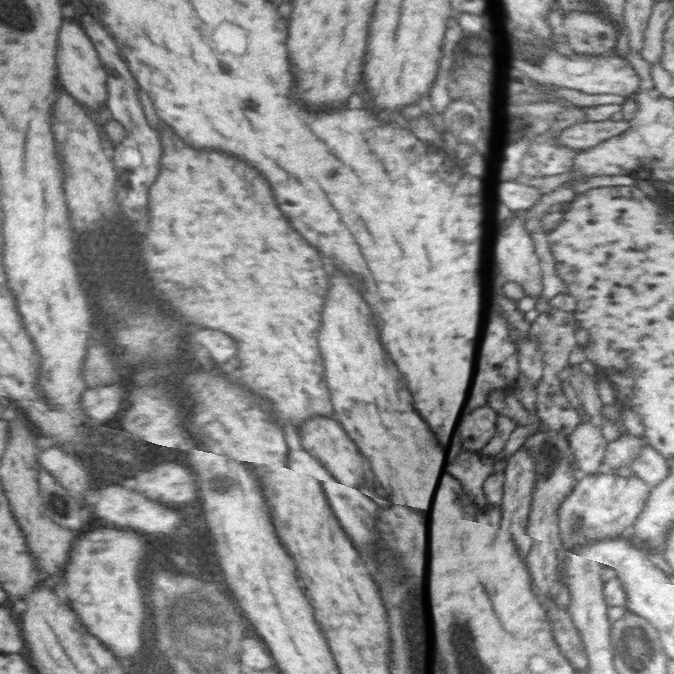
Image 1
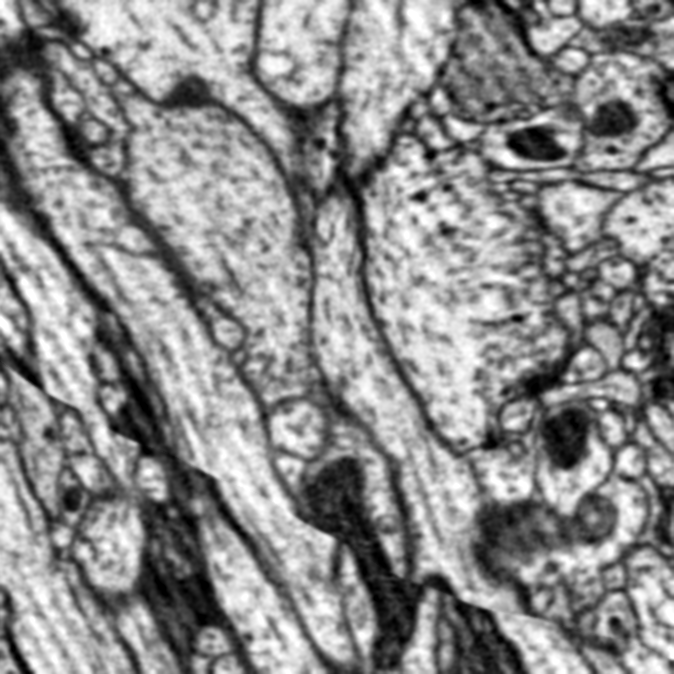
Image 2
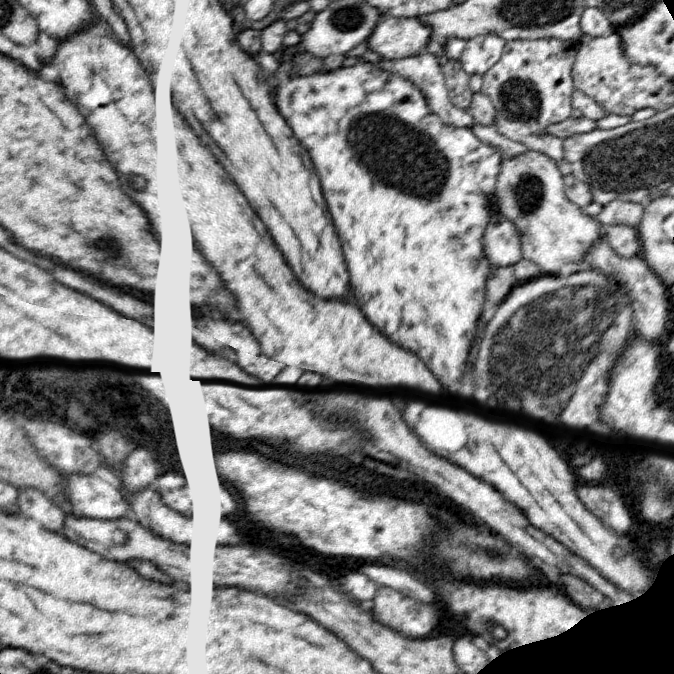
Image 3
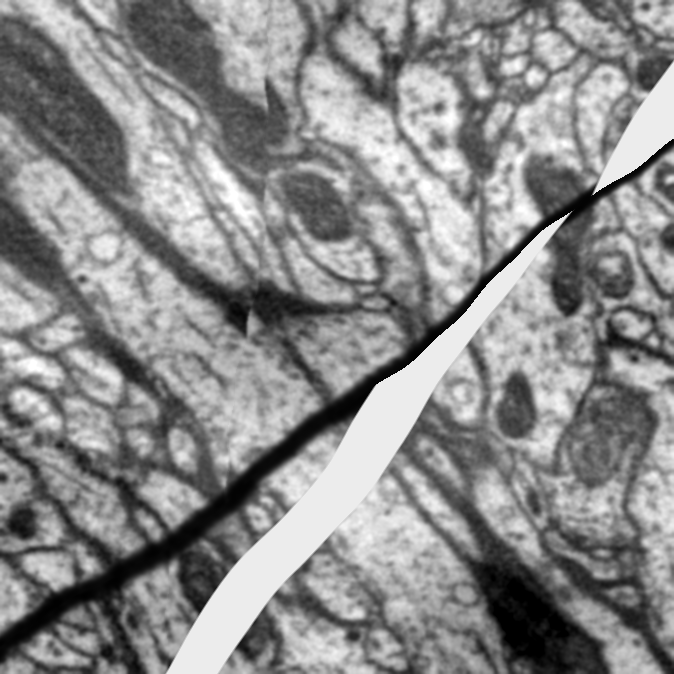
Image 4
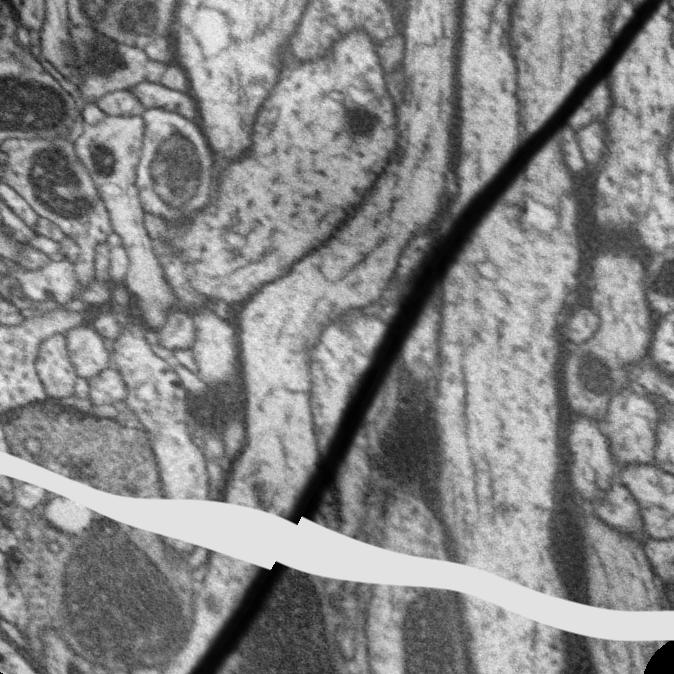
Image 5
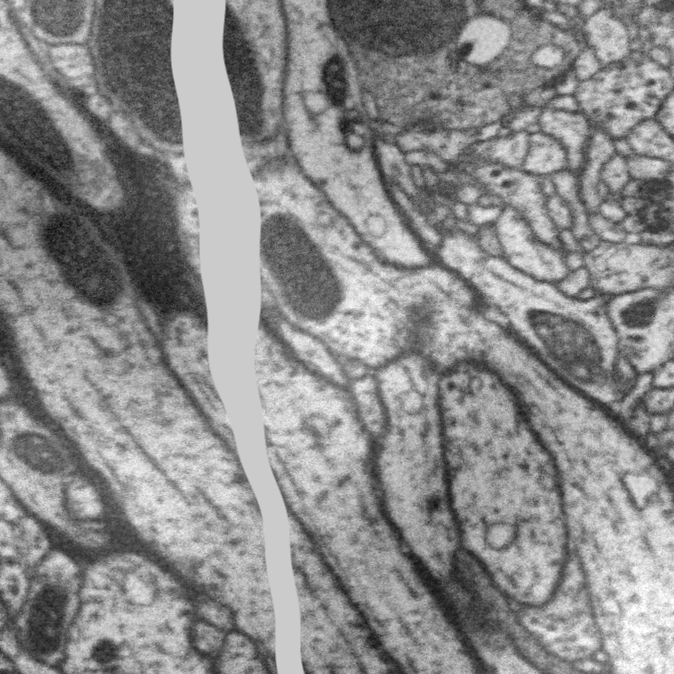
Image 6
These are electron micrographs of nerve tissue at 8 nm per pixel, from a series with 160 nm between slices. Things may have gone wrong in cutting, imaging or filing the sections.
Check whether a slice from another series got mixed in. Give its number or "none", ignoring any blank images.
none

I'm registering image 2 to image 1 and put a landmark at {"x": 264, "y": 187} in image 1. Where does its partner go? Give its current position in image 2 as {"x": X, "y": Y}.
{"x": 258, "y": 156}

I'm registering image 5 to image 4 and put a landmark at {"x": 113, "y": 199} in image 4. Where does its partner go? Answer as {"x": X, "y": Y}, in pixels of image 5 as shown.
{"x": 462, "y": 541}

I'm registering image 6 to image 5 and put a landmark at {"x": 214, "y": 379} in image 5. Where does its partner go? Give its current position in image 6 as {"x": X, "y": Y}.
{"x": 437, "y": 205}

